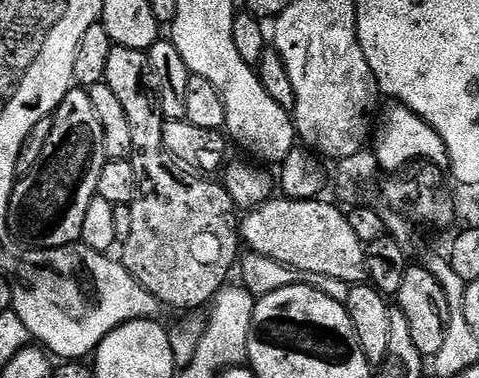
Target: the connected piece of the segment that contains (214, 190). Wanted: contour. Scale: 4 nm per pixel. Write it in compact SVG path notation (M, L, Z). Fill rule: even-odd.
M114 46L111 57L107 57L106 85L119 97L123 110L127 112L127 121L131 125L131 141L133 154L131 162L135 169L137 192L131 209L131 237L120 248L119 261L151 293L157 298L162 308L174 307L177 311L193 311L196 307L209 305L215 299L218 291L226 286L225 278L229 270L234 270L239 259L239 219L231 197L224 186L217 181L206 181L196 174L190 173L184 167L174 163L165 151L163 145L163 129L167 122L165 114L161 112L161 101L157 98L154 87L151 61L148 54L139 49L127 49Z

